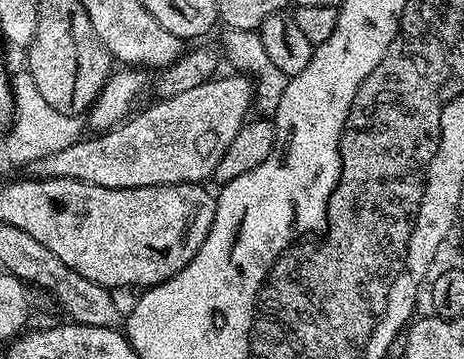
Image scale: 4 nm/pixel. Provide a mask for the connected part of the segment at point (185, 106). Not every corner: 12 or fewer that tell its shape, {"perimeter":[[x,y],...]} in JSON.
{"perimeter":[[219,75],[26,166],[108,189],[203,183],[254,102]]}

